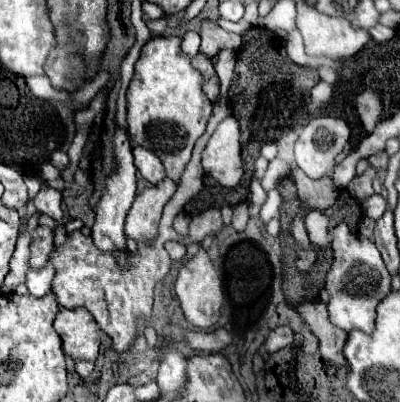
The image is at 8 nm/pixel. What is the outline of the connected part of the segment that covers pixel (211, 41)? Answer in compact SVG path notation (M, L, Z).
M202 20L200 22L200 38L202 38L200 50L206 56L216 56L224 48L238 50L242 46L242 36L240 34L226 32L214 20Z

